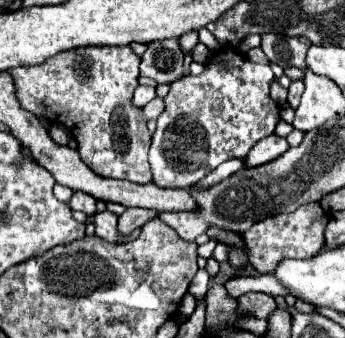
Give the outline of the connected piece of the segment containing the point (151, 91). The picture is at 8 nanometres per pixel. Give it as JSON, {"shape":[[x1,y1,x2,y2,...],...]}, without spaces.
{"shape":[[137,86,135,96,133,96,133,104,137,108,143,108,147,102,151,102,155,98,155,88,153,86]]}

